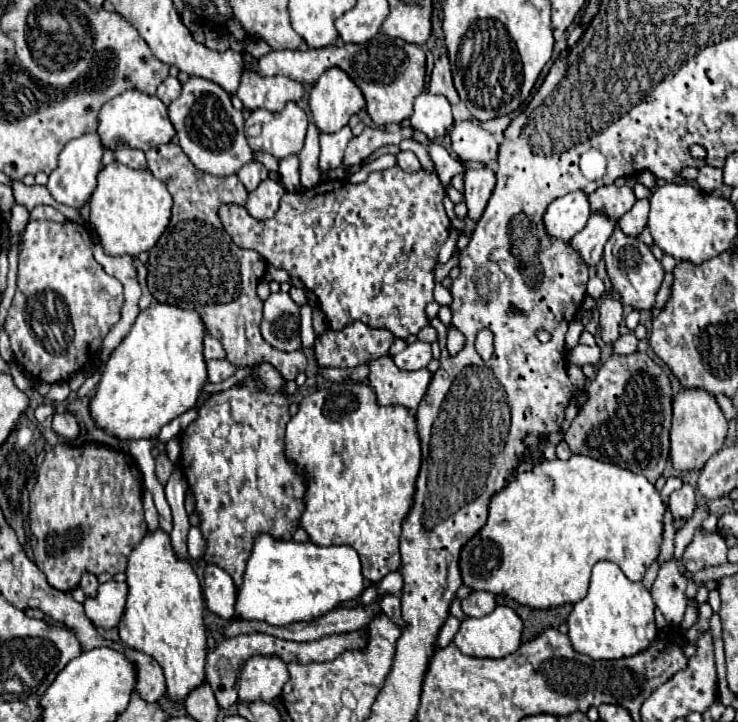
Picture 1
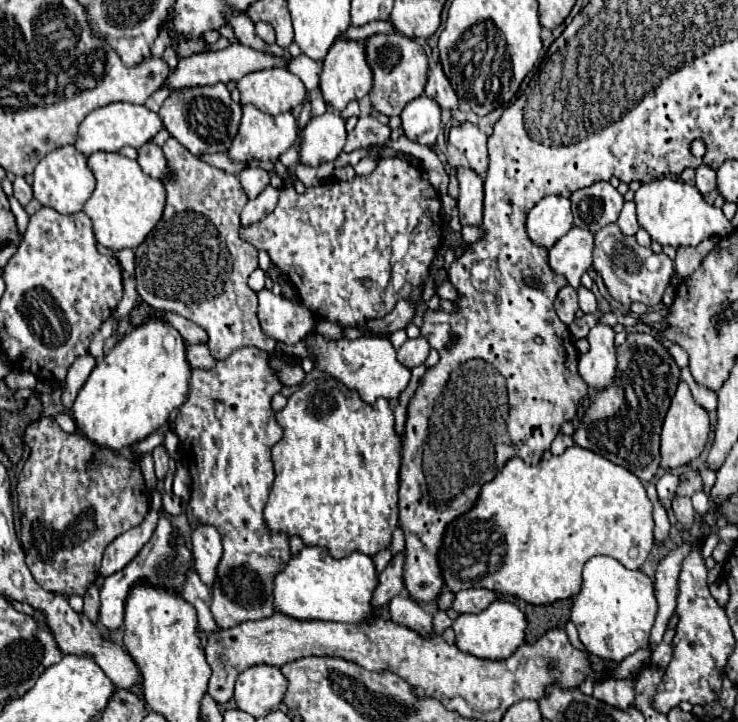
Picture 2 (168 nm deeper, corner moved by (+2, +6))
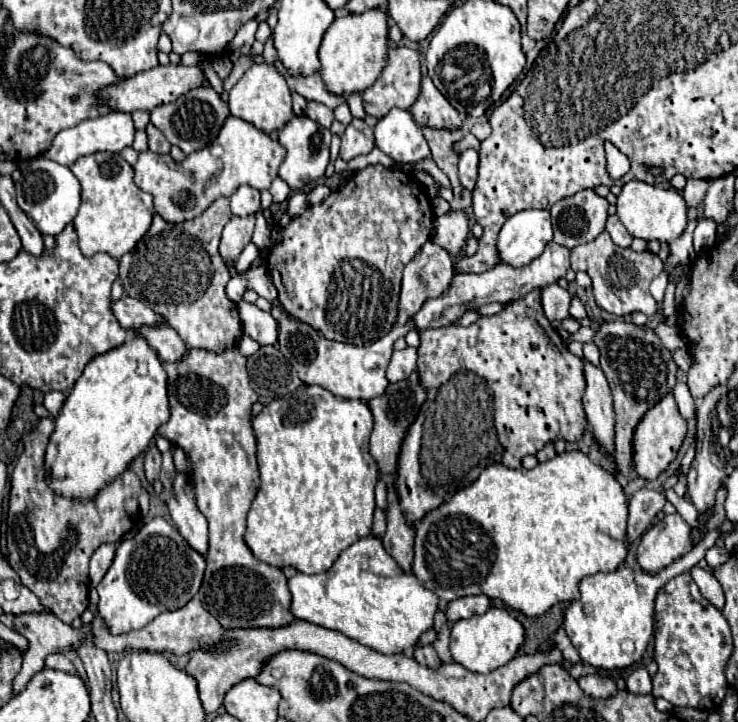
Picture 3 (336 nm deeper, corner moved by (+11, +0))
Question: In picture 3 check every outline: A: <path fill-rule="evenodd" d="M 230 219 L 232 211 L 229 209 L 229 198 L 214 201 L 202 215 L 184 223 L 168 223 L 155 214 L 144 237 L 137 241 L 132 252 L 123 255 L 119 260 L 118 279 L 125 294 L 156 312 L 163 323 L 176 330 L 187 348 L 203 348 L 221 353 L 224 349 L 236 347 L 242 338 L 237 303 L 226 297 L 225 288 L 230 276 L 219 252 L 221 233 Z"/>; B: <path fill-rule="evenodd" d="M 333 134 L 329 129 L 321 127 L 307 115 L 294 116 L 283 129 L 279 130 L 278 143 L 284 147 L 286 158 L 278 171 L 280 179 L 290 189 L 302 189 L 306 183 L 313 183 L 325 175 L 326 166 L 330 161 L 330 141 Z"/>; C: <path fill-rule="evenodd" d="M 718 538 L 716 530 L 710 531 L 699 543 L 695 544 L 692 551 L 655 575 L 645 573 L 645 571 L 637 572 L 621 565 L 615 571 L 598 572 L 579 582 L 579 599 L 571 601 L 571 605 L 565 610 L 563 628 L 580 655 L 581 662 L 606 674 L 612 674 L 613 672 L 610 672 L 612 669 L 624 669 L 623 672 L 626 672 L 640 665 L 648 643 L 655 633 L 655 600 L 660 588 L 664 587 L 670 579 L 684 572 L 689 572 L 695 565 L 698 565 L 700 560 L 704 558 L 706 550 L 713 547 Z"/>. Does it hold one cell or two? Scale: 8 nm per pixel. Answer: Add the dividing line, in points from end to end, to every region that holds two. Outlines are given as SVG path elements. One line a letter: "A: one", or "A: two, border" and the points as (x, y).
A: one
B: one
C: one

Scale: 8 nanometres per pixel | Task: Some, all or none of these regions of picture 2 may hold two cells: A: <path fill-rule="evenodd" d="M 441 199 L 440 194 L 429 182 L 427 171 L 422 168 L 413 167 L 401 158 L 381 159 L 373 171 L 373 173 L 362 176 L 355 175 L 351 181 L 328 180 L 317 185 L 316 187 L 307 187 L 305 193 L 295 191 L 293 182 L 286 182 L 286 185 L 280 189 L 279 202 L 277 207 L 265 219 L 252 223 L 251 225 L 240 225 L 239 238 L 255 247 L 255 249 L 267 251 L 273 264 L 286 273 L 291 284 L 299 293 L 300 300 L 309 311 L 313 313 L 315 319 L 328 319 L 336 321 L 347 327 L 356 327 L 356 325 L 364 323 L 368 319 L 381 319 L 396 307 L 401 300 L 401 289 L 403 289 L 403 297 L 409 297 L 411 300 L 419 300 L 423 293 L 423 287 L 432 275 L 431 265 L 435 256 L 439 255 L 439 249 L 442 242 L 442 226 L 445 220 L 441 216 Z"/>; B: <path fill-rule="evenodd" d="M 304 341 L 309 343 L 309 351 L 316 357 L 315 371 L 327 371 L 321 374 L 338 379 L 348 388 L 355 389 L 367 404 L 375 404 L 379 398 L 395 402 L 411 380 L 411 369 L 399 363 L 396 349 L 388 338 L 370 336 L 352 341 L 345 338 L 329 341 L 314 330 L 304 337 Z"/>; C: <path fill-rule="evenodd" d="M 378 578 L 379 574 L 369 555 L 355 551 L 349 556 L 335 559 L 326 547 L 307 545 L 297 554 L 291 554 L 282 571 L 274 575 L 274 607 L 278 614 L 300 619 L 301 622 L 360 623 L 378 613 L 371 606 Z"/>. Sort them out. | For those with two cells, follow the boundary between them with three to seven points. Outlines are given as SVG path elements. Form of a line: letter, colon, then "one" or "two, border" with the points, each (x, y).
A: one
B: one
C: one

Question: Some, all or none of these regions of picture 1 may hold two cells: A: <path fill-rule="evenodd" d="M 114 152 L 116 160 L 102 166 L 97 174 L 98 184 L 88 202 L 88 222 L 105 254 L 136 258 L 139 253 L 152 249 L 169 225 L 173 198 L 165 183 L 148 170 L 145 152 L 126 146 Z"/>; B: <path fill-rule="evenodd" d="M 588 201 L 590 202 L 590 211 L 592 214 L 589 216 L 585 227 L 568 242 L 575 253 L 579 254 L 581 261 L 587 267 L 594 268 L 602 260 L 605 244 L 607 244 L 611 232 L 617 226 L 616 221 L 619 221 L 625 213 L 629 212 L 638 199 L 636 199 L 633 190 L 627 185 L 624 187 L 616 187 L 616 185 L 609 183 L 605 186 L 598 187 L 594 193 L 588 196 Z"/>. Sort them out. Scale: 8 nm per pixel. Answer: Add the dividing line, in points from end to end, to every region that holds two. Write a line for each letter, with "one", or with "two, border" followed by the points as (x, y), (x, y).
A: two, border (115, 160), (131, 168), (147, 170)
B: two, border (592, 214), (594, 212), (601, 212), (615, 221)

